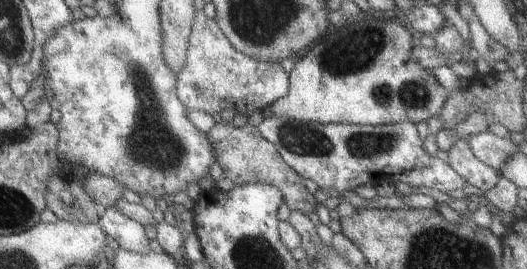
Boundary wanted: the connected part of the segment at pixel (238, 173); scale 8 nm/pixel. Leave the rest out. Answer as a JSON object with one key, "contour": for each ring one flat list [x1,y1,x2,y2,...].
{"contour":[[216,119,206,134,210,137,211,151,215,155,215,160,223,170,223,175,231,183,235,185,248,183,271,185,281,191,283,203,286,203,289,210,299,211,305,216,308,216,312,211,316,211,317,202,305,188,303,178,283,163,273,144,259,135,257,127,246,124,241,131,237,131,231,121,221,122]]}

